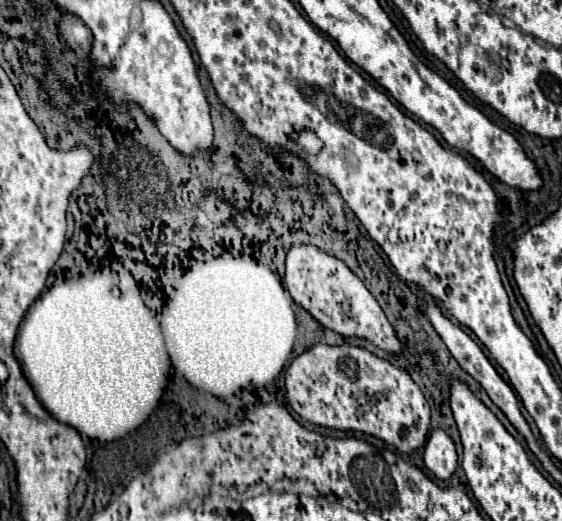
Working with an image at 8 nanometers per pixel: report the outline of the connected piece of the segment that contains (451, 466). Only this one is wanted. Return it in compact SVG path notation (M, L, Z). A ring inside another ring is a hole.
M442 429L430 433L424 447L424 463L438 479L448 479L454 473L458 463L456 447Z

